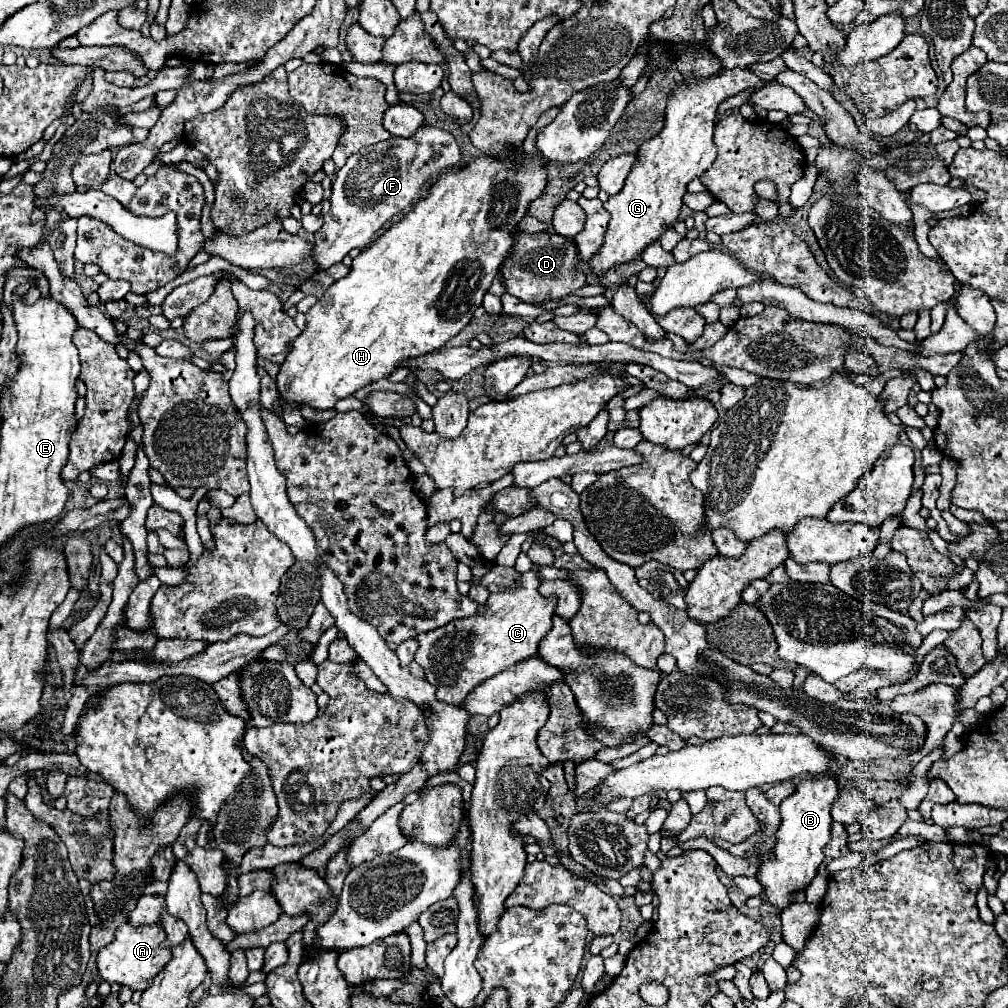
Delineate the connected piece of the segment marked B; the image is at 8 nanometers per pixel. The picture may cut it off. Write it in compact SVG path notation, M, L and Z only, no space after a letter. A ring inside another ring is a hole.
M833 762L831 772L825 776L811 776L803 778L797 784L797 792L791 794L781 802L781 826L777 830L777 846L775 846L775 858L769 858L761 864L761 870L757 874L757 880L765 888L765 898L777 906L785 908L791 904L793 896L797 890L803 890L805 886L811 884L813 876L817 874L819 864L823 862L825 854L823 848L829 842L831 836L831 804L835 802L839 794L839 786L831 774L835 774L841 764Z

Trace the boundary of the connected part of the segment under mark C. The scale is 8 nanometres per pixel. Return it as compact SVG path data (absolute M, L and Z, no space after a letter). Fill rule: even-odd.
M533 564L529 572L525 572L515 586L509 586L503 592L489 594L487 602L479 608L479 612L471 618L459 618L451 620L443 628L435 628L431 632L419 634L415 640L419 642L419 652L415 656L415 662L425 668L427 682L431 682L437 688L437 700L461 706L467 692L471 692L479 682L493 678L499 672L505 672L513 664L527 660L531 656L537 656L537 646L541 638L551 630L553 614L555 614L555 598L541 596L539 586L543 584L543 578L539 576L539 564Z

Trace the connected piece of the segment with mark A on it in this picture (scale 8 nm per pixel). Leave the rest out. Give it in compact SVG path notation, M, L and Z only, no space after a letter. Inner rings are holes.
M125 922L115 932L115 942L101 948L97 956L97 968L101 974L101 980L109 984L125 984L133 990L147 990L153 984L153 978L163 970L163 966L171 960L171 948L163 946L165 932L161 924L147 924L147 926L131 926Z

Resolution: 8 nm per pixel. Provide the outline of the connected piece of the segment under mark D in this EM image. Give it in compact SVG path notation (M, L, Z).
M517 230L515 244L507 254L499 274L507 284L507 292L527 304L539 304L543 300L561 300L571 292L587 286L585 274L579 270L579 258L573 240L549 232L521 234Z

